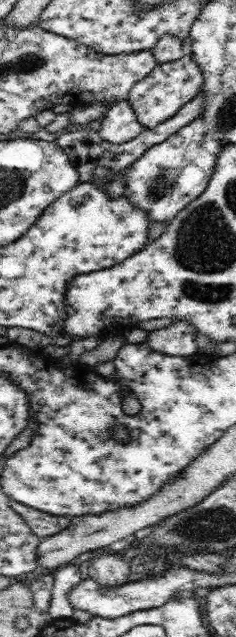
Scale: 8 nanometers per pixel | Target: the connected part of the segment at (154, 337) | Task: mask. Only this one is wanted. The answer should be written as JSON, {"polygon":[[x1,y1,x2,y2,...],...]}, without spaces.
{"polygon":[[175,320,167,328,156,329,149,332,145,342,156,352,170,356,191,357,199,352,195,345,195,336,199,330,184,320]]}

